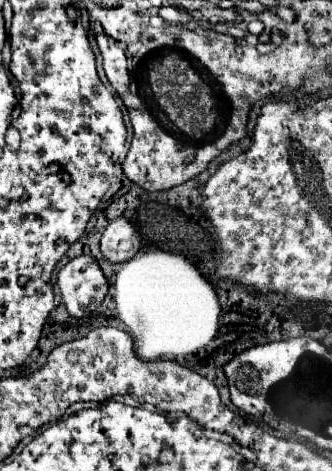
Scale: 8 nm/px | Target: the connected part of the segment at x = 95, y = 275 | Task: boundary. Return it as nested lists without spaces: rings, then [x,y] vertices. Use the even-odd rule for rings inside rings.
[[[78,256],[58,272],[58,288],[68,314],[84,318],[102,304],[108,282],[92,256]]]

